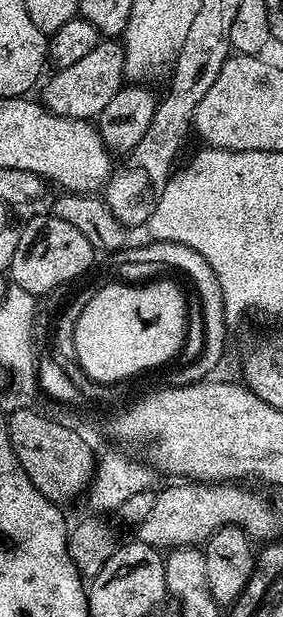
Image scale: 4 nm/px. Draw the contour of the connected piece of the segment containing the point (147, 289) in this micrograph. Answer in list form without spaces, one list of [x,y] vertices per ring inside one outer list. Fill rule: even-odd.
[[[117,282],[102,290],[94,289],[90,302],[74,324],[75,362],[94,381],[108,384],[121,382],[144,370],[153,370],[156,366],[171,361],[176,354],[178,357],[185,345],[186,297],[186,291],[181,291],[173,282],[145,282],[142,286],[124,286]]]

